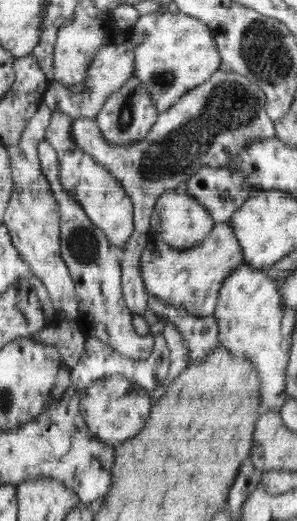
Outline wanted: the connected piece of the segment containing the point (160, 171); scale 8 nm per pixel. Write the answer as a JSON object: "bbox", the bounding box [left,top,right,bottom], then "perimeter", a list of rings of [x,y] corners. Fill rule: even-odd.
{"bbox":[71,67,277,317],"perimeter":[[[222,67],[210,80],[186,93],[176,106],[157,116],[149,135],[135,145],[113,147],[105,143],[94,119],[73,120],[71,137],[75,145],[115,175],[133,204],[134,229],[128,243],[118,247],[118,255],[124,299],[134,314],[144,317],[147,312],[150,294],[141,276],[140,258],[148,240],[152,239],[150,221],[157,198],[164,191],[186,188],[186,180],[200,168],[217,169],[231,164],[253,140],[277,137],[276,126],[267,115],[265,102],[265,94],[257,84]]]}

